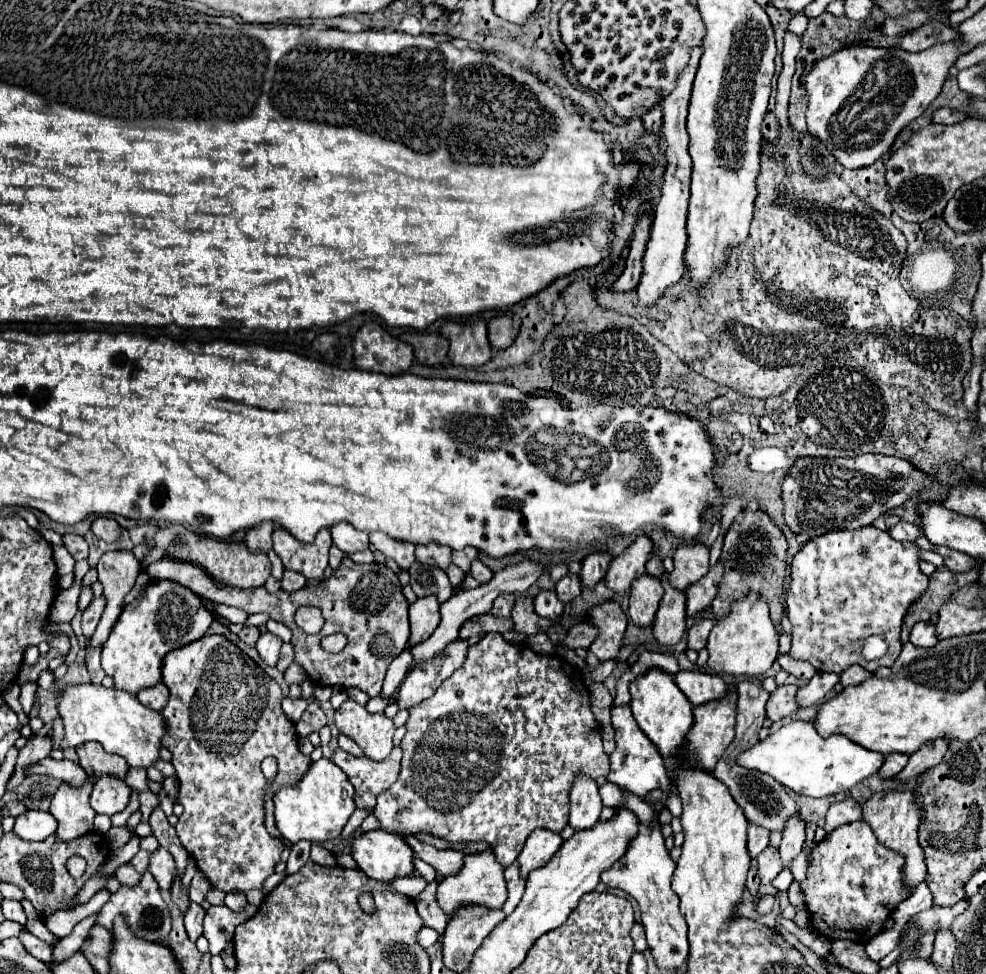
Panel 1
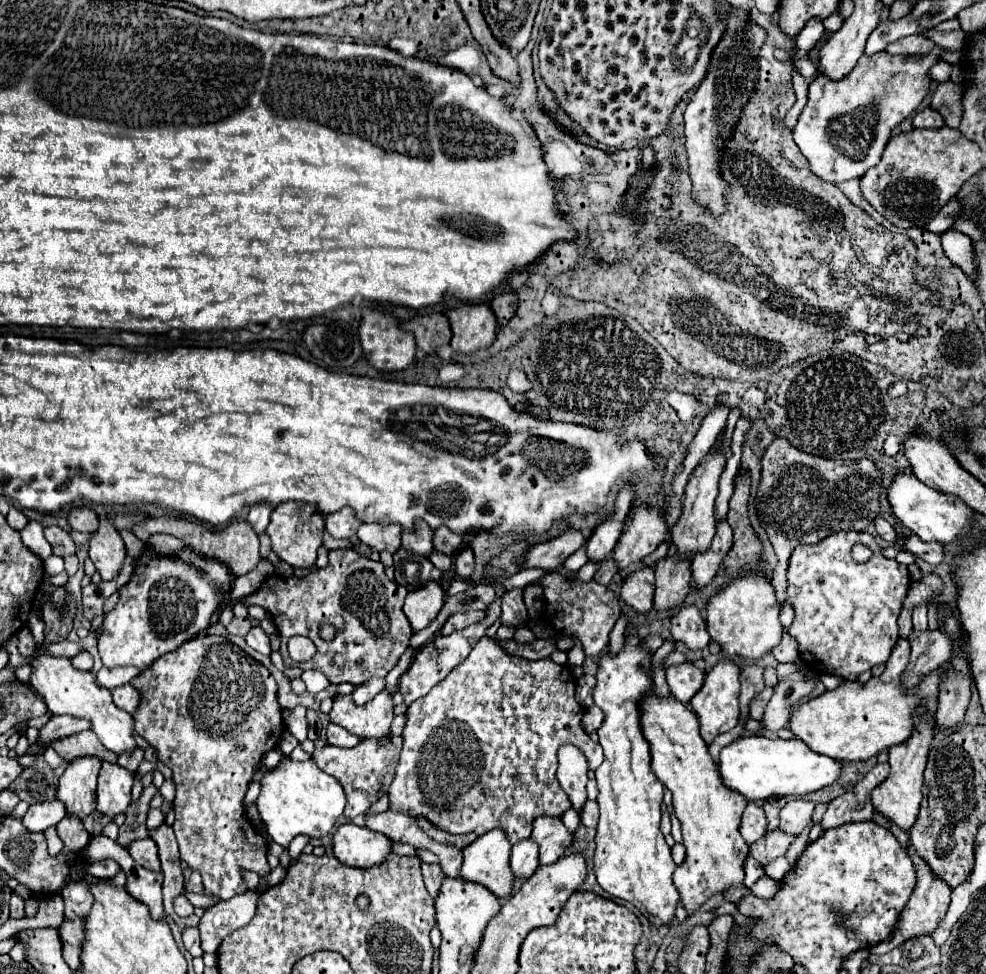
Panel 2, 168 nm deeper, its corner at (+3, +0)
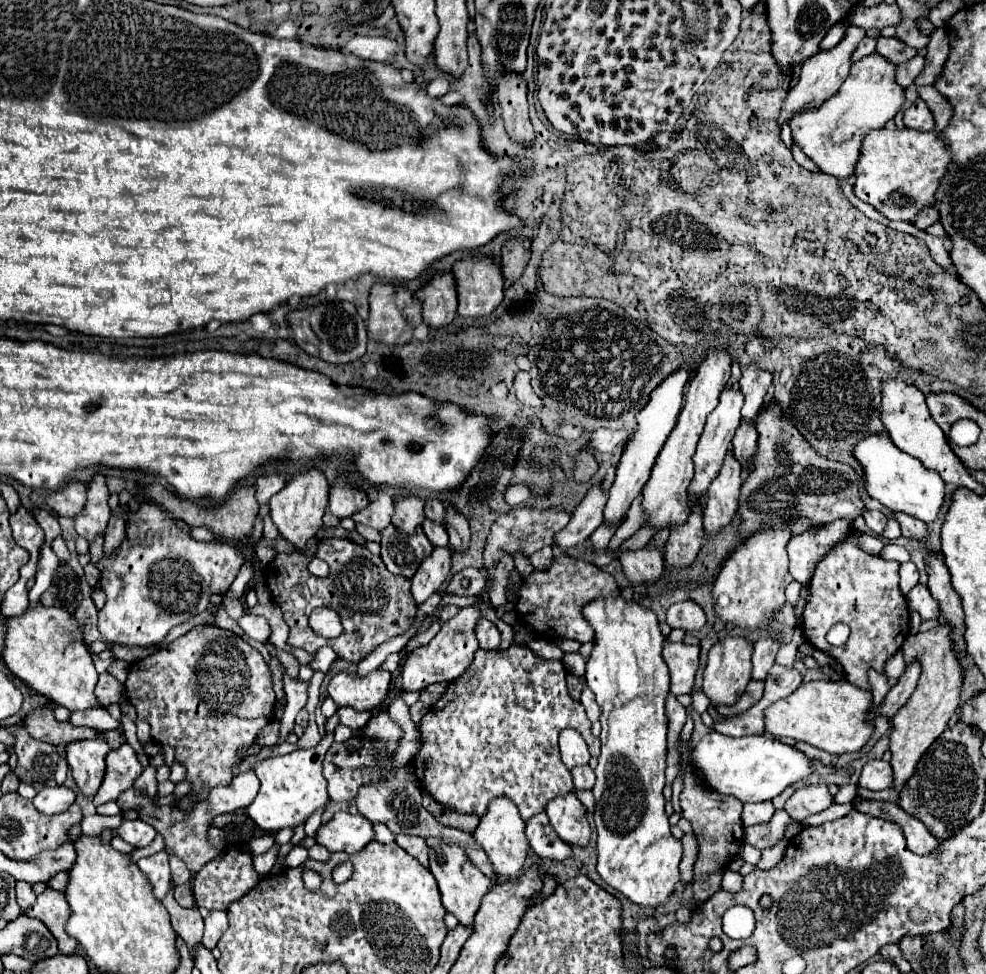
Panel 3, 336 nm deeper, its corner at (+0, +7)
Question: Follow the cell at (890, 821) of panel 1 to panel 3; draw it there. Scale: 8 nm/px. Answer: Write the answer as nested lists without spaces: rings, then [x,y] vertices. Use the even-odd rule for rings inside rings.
[[[941,621],[937,629],[929,629],[925,633],[909,635],[901,647],[905,665],[911,665],[913,661],[921,663],[921,679],[911,695],[911,699],[905,703],[905,707],[899,709],[899,713],[893,717],[893,733],[891,733],[891,767],[895,773],[895,785],[885,791],[872,792],[858,787],[857,794],[865,799],[883,801],[899,801],[899,791],[903,789],[905,781],[915,773],[915,765],[919,757],[927,751],[927,747],[947,729],[947,723],[955,709],[959,707],[959,693],[963,687],[963,667],[959,663],[959,657],[955,655],[955,645],[951,643],[951,629],[947,623]]]

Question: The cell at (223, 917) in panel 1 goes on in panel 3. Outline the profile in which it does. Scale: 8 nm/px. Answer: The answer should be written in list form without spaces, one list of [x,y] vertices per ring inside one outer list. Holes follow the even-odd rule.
[[[211,911],[209,917],[205,917],[205,935],[203,935],[203,947],[215,949],[221,935],[227,931],[227,911]]]

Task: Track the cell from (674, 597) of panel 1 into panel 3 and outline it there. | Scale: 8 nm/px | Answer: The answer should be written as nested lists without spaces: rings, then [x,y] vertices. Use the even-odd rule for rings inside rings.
[[[699,503],[699,507],[691,507],[687,523],[683,523],[683,527],[675,527],[675,531],[671,531],[671,537],[665,547],[665,561],[673,569],[689,567],[695,561],[695,557],[707,537],[707,533],[703,531],[701,513],[703,513],[701,503]]]

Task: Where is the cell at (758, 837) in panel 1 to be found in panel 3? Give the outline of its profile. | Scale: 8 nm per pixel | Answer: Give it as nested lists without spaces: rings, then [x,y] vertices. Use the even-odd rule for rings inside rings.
[[[767,801],[767,803],[751,803],[751,805],[743,807],[741,819],[743,819],[743,825],[749,827],[749,825],[767,823],[773,817],[773,813],[775,813],[775,809],[773,809],[771,801]]]

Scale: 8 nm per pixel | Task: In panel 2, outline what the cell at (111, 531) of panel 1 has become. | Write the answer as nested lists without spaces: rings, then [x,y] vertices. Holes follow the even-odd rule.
[[[88,506],[72,508],[72,512],[68,514],[68,522],[78,532],[94,534],[98,530],[98,514],[92,508],[88,508]]]

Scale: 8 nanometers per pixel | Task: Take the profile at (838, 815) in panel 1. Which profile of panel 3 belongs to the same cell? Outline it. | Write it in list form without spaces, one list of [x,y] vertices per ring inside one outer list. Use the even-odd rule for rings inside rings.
[[[883,759],[867,761],[867,765],[863,767],[859,785],[867,787],[871,791],[883,791],[883,789],[893,787],[893,769],[891,769],[891,765],[885,763]]]

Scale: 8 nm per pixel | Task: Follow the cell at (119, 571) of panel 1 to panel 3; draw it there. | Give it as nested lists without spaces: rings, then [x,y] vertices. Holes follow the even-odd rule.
[[[95,475],[87,485],[87,503],[83,511],[73,517],[75,531],[83,535],[87,541],[93,541],[107,527],[111,515],[107,499],[109,499],[109,489],[105,485],[105,477]]]

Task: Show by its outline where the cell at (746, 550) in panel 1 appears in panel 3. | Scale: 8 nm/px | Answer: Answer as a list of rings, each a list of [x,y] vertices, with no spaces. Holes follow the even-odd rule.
[[[741,419],[739,427],[735,431],[735,437],[733,437],[733,453],[735,453],[735,459],[743,465],[745,471],[749,467],[749,461],[751,461],[751,455],[755,453],[755,449],[757,449],[755,423]]]

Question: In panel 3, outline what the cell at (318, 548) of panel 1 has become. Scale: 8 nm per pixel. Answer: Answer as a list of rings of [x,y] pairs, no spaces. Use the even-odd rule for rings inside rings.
[[[311,467],[303,473],[297,473],[291,477],[291,481],[283,487],[283,491],[275,493],[269,501],[271,505],[271,517],[277,525],[279,533],[291,541],[297,549],[303,549],[307,539],[311,539],[323,525],[321,517],[329,505],[329,483],[323,475],[323,471]]]

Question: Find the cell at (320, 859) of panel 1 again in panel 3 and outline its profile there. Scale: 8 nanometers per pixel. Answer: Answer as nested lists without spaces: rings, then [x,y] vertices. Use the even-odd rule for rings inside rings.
[[[295,845],[295,847],[285,855],[285,859],[283,859],[283,867],[287,867],[287,869],[291,869],[291,867],[299,867],[299,865],[303,865],[305,861],[307,861],[307,849],[301,847],[301,845]]]

